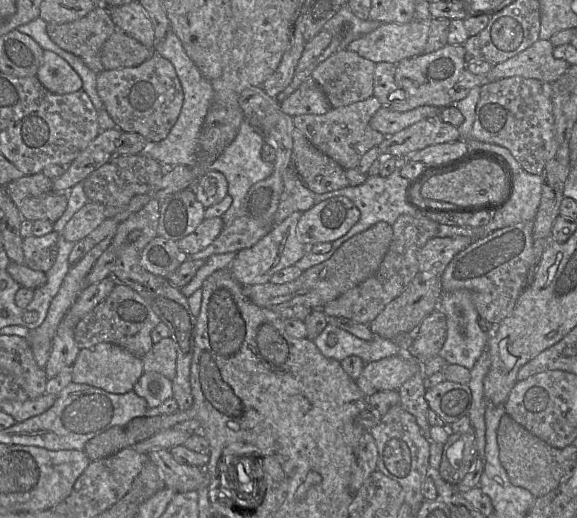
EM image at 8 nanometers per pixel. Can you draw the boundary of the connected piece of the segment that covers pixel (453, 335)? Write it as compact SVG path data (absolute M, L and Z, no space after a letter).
M467 289L443 291L436 309L444 313L447 319L447 335L438 355L448 364L457 364L469 370L472 369L484 349L487 348L489 334L482 331L478 324L480 316L472 302L471 292Z

